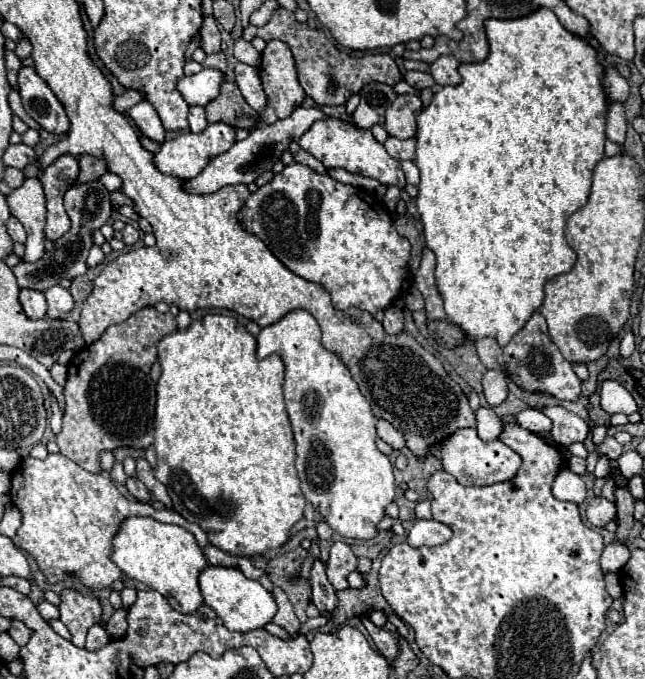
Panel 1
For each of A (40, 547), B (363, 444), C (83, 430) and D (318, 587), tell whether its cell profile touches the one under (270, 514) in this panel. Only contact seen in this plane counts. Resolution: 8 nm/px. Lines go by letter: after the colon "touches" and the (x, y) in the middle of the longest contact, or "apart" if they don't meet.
A: touches (192, 522)
B: touches (286, 412)
C: touches (154, 414)
D: apart

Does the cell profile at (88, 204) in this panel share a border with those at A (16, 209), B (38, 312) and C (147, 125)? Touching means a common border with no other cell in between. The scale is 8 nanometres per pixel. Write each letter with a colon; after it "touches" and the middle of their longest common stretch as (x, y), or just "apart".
A: touches (35, 260)
B: touches (33, 289)
C: apart

